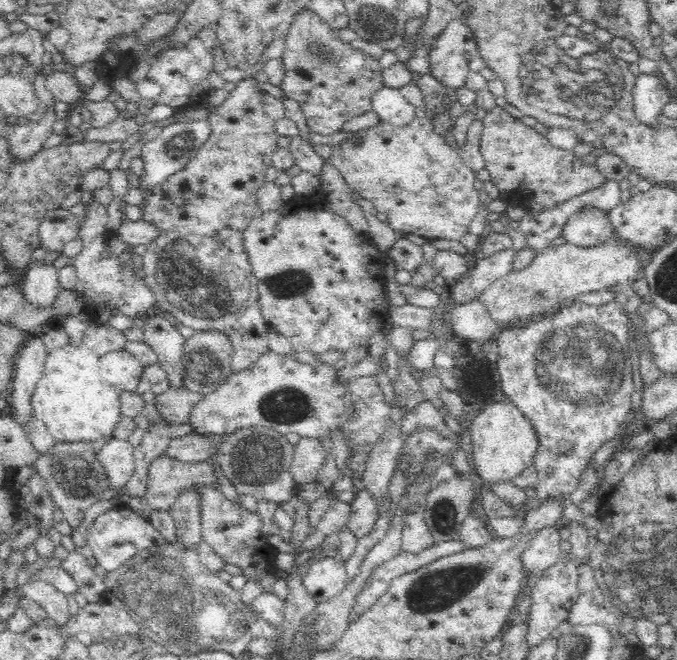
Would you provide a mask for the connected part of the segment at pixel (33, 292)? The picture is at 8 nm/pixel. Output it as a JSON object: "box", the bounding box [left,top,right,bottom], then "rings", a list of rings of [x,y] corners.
{"box":[21,261,57,308],"rings":[[[34,261],[26,274],[26,280],[21,287],[22,298],[34,308],[47,307],[57,293],[57,264],[47,265],[42,261]]]}

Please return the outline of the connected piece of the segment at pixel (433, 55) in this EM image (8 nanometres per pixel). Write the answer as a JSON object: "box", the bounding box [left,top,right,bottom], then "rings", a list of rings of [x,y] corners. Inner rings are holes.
{"box":[426,16,477,91],"rings":[[[464,16],[447,22],[426,50],[428,72],[442,86],[456,91],[465,86],[469,60],[477,54],[473,34],[463,21]]]}

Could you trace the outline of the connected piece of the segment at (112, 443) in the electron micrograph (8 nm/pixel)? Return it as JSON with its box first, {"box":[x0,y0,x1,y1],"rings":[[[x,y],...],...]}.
{"box":[97,438,134,488],"rings":[[[112,438],[97,451],[100,463],[104,465],[113,488],[126,486],[134,472],[133,448],[126,439]]]}

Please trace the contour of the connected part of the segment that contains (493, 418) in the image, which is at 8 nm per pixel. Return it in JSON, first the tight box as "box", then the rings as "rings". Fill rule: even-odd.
{"box":[468,396,540,485],"rings":[[[505,396],[500,402],[486,404],[483,407],[474,416],[468,430],[471,434],[470,442],[473,443],[473,461],[478,482],[485,485],[496,480],[511,481],[516,474],[520,474],[529,464],[533,464],[534,455],[540,446],[537,428],[533,420]]]}

